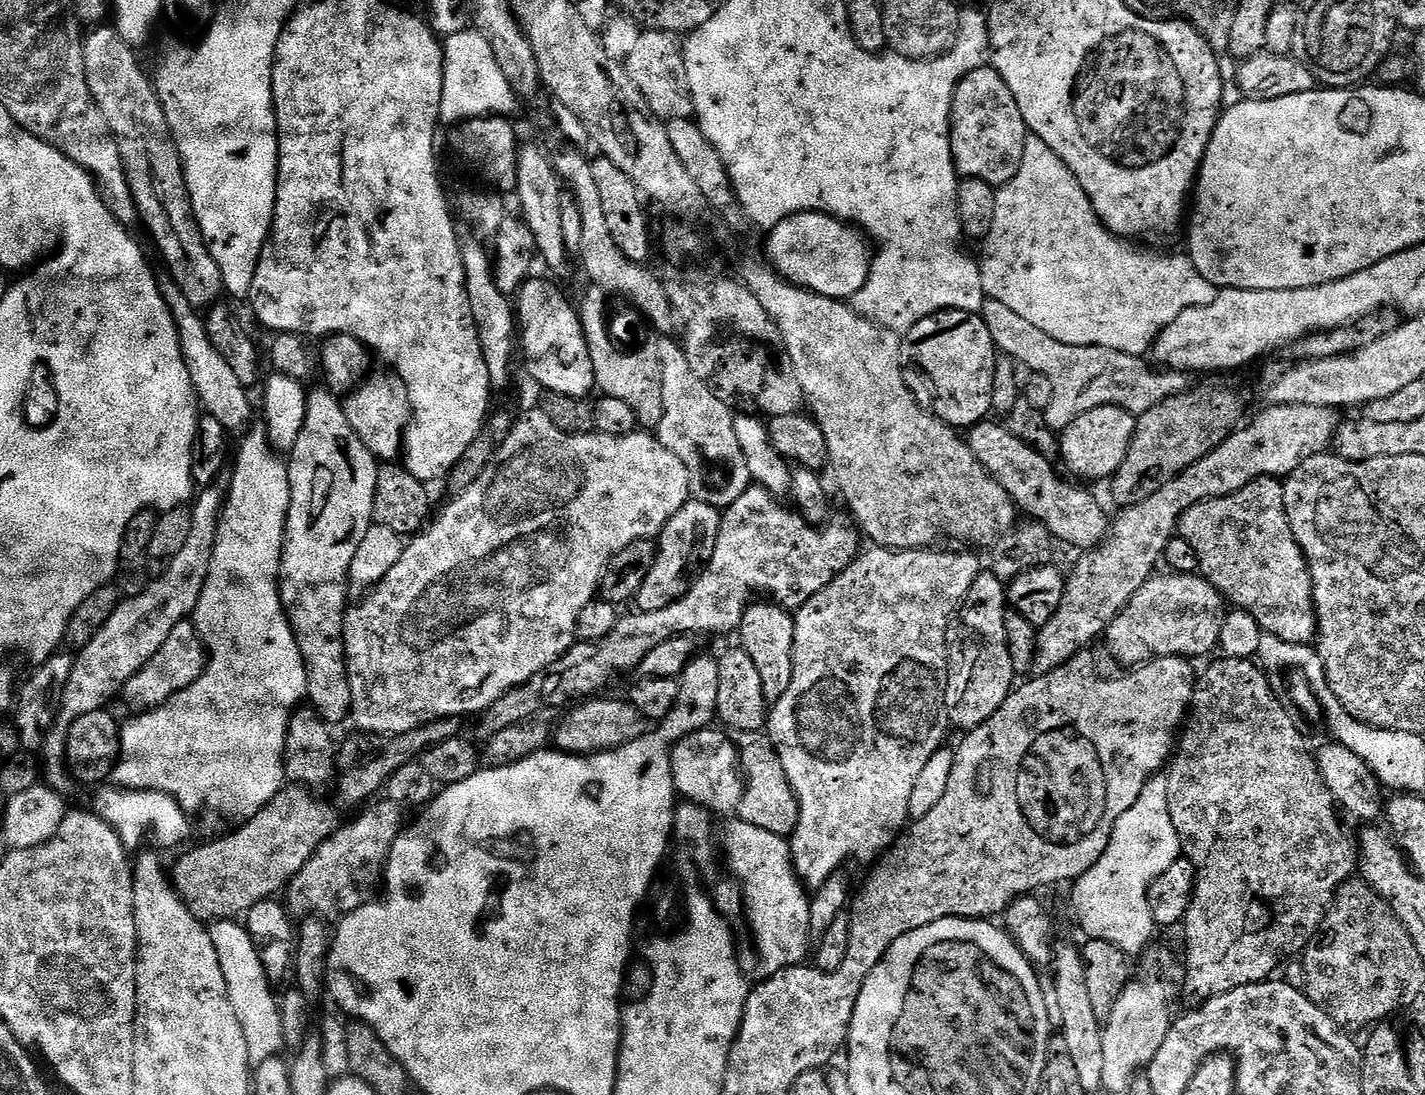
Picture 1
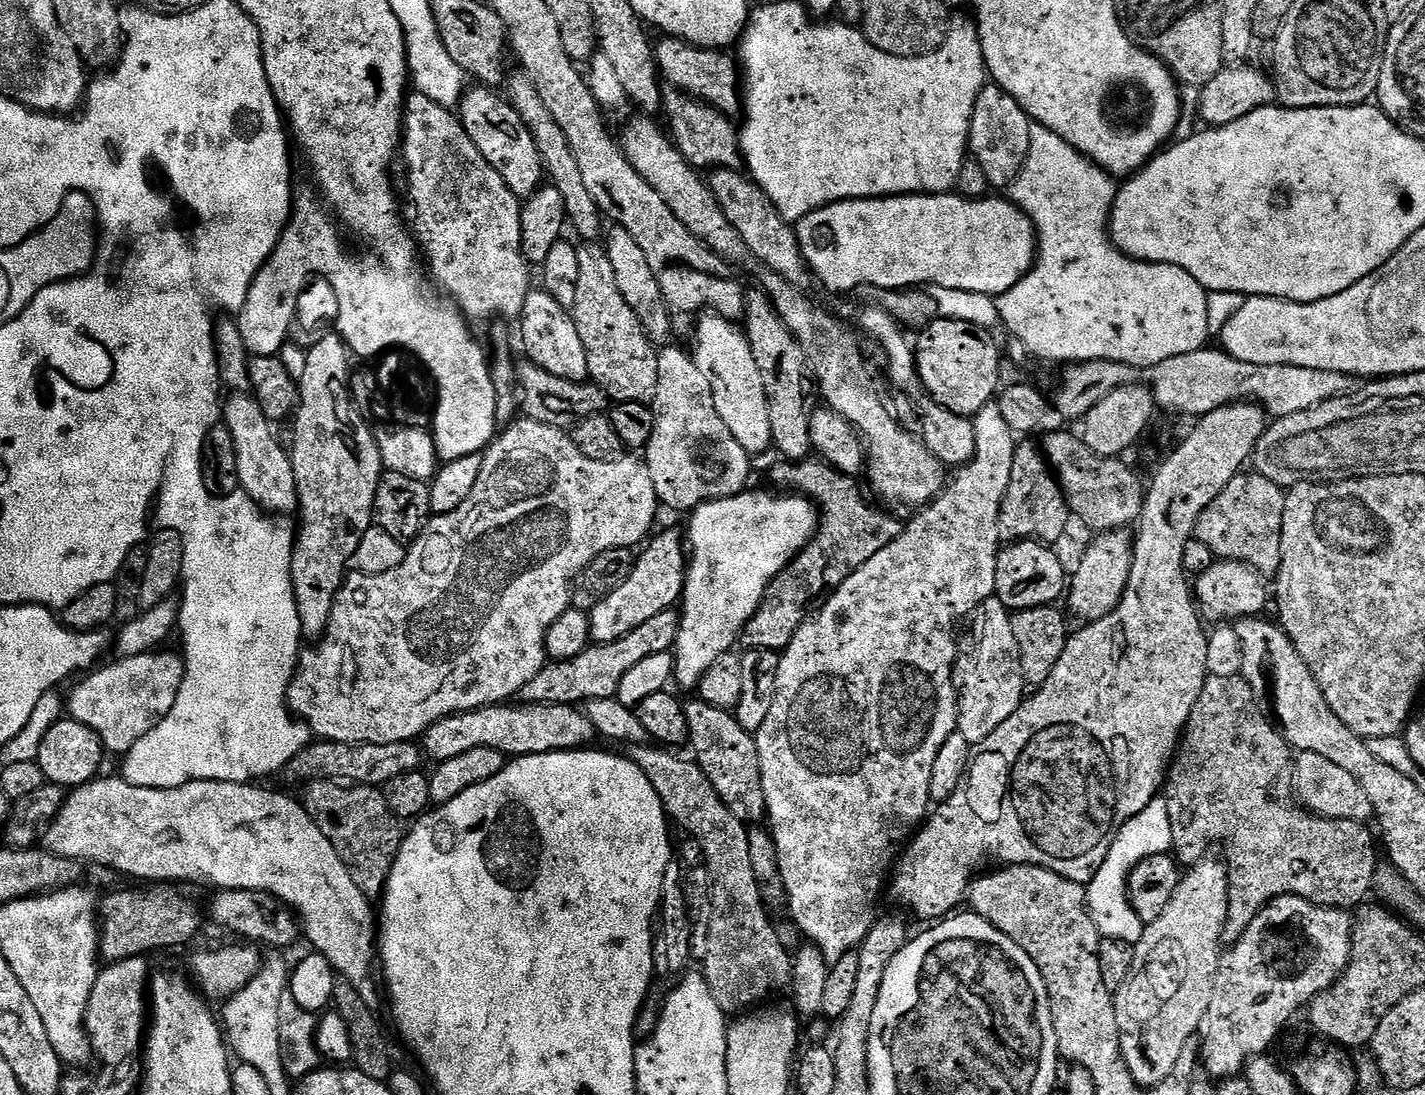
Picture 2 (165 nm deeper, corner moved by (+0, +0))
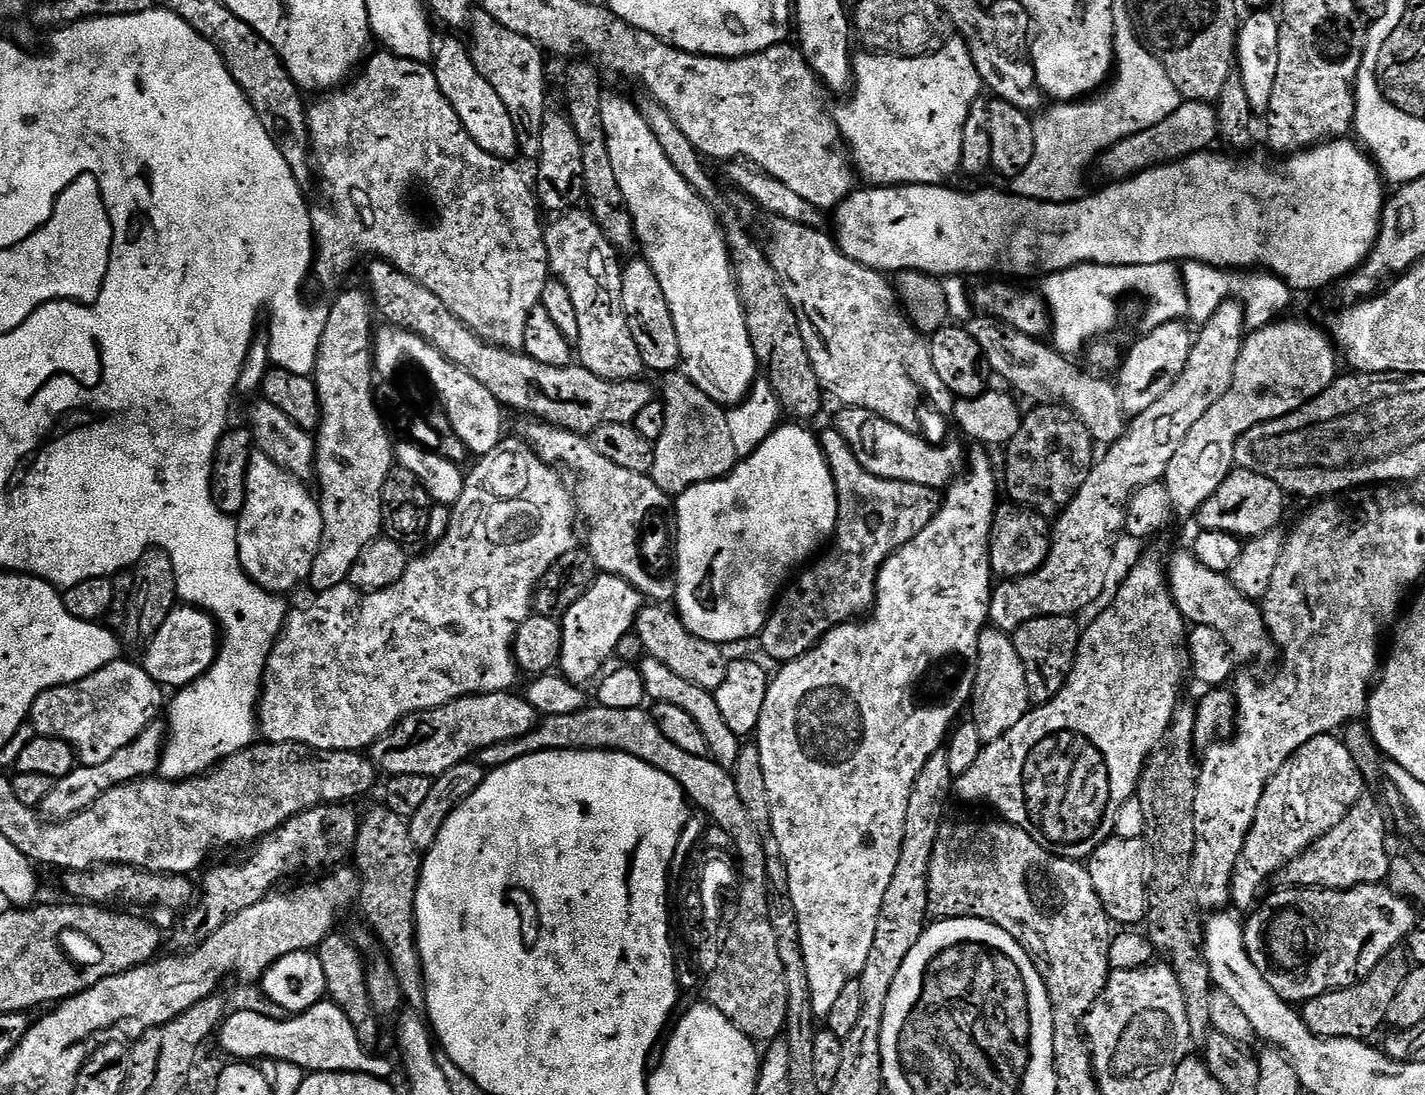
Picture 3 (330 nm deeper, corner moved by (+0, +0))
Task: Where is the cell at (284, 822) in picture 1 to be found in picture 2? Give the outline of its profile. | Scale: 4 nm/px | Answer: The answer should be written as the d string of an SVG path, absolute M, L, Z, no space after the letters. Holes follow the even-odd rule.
M132 886L125 892L109 891L108 897L98 904L98 923L100 926L100 955L105 961L115 962L131 956L147 957L148 952L159 948L180 948L188 944L200 932L200 912L179 892L176 886Z

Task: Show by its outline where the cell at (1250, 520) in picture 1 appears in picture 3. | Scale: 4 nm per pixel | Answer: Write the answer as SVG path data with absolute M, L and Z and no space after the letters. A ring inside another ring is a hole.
M1236 466L1226 482L1222 482L1222 486L1218 486L1218 490L1214 490L1214 494L1210 494L1210 498L1206 498L1201 506L1198 513L1199 527L1203 530L1222 530L1226 534L1241 538L1261 536L1281 527L1284 499L1284 489L1279 488L1270 478Z

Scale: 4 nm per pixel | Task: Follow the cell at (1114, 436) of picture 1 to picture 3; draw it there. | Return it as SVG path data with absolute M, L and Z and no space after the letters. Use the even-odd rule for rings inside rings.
M1171 320L1157 328L1148 328L1145 336L1129 352L1127 349L1114 380L1125 413L1135 414L1154 406L1154 402L1158 402L1158 398L1162 398L1162 394L1174 386L1178 374L1186 370L1186 362L1194 343L1193 333L1188 333L1187 327L1187 323Z

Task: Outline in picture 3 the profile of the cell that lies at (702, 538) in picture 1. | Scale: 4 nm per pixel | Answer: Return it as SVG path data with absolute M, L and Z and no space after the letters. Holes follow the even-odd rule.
M597 575L590 590L562 614L562 654L558 668L564 677L572 684L588 686L603 670L608 658L615 655L621 638L633 631L643 605L644 597L633 584L616 575Z

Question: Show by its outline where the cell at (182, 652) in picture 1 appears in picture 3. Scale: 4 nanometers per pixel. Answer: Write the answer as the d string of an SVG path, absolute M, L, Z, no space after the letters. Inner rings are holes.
M121 658L102 666L94 674L78 682L43 692L34 702L30 722L37 730L47 729L54 738L65 740L75 750L76 759L81 765L98 766L114 754L118 754L122 746L130 746L130 742L134 742L134 738L138 738L138 734L142 734L146 726L156 721L161 715L160 707L163 704L165 707L166 704L164 695L166 695L165 689L156 684L154 678L150 678L150 674L146 674L143 666L139 663L131 664L127 658Z

